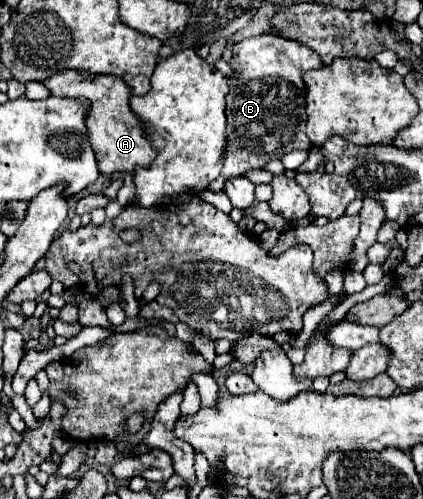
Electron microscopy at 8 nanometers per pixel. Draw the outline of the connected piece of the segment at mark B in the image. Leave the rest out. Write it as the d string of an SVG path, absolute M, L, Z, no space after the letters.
M262 34L262 36L254 36L254 38L246 38L246 40L242 40L242 42L236 42L236 44L232 46L232 52L234 52L234 56L232 56L232 60L230 60L230 66L232 66L234 74L228 78L228 82L230 82L230 92L228 92L228 96L226 96L228 146L226 146L226 154L224 154L224 168L222 168L222 172L220 172L220 176L218 176L214 182L210 182L210 190L214 190L214 192L220 192L220 190L224 188L224 182L226 182L228 178L232 178L232 176L242 176L246 170L250 170L250 168L262 168L262 166L268 164L270 160L282 158L284 154L288 154L288 152L292 152L292 150L310 150L310 146L312 146L310 140L308 140L308 136L306 136L306 86L302 84L302 72L304 72L304 70L314 70L314 68L320 68L320 66L322 66L322 60L318 58L318 54L314 54L314 50L310 50L310 48L304 46L304 44L298 44L298 42L294 42L294 40L284 40L284 38L274 36L274 34Z

